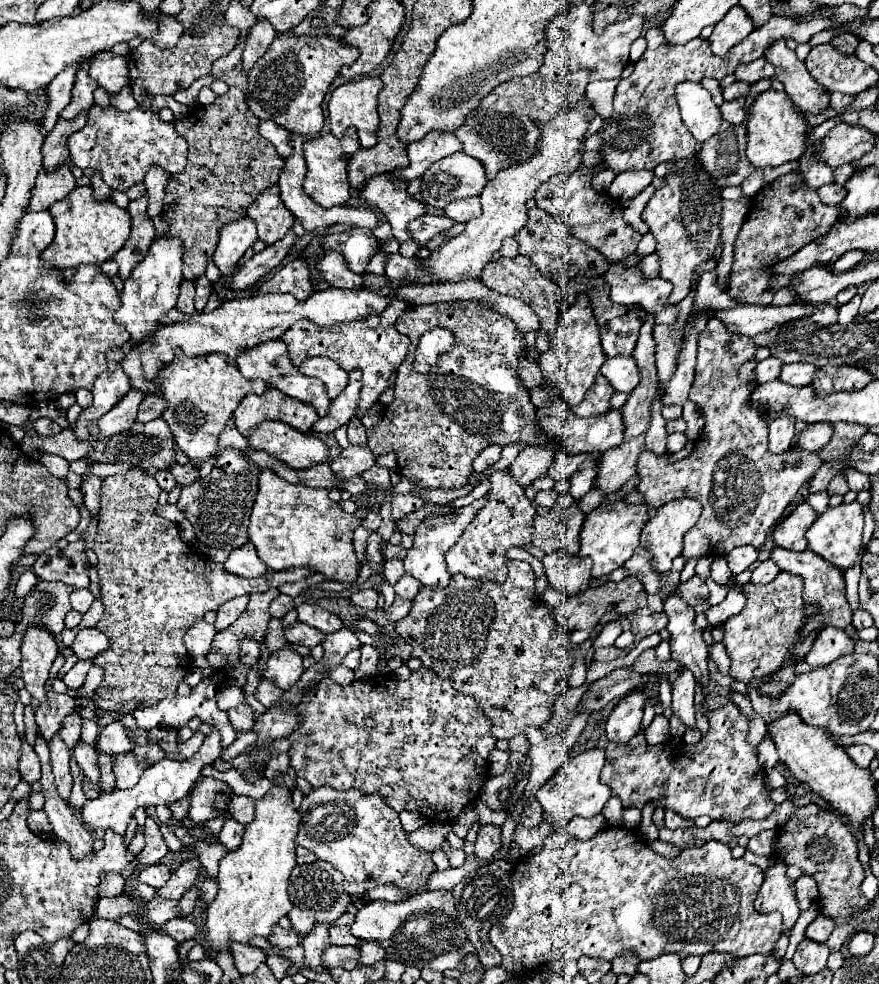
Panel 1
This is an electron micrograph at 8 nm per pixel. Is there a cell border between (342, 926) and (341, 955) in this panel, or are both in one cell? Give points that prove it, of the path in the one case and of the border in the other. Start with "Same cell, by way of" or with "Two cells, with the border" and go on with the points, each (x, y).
Two cells, with the border (331, 945), (348, 945), (359, 947)

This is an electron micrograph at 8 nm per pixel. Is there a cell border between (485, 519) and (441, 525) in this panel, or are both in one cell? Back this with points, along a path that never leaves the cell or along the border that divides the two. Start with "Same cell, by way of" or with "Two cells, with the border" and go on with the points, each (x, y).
Two cells, with the border (446, 565), (445, 553), (460, 539), (462, 532), (464, 532), (466, 526), (471, 524), (472, 518), (478, 513), (478, 510), (486, 505), (486, 496)

